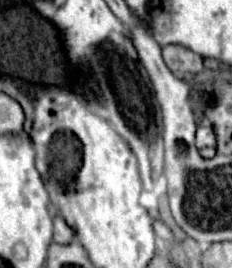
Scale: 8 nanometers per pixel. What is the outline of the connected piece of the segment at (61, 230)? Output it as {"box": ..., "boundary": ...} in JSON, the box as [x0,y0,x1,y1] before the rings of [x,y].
{"box":[54,216,74,244],"boundary":[[[54,216],[54,242],[58,242],[58,244],[74,242],[74,230],[66,224],[66,220],[62,216]]]}

